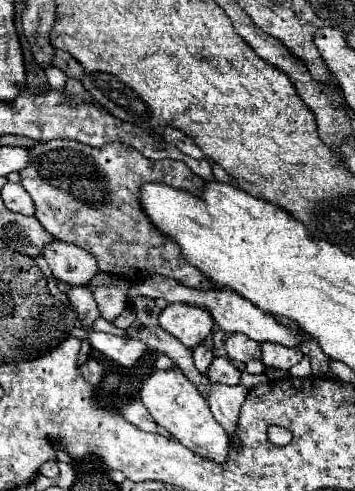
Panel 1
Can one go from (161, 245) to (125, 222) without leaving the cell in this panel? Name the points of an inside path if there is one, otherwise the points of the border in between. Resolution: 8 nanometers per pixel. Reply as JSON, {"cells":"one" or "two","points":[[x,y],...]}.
{"cells":"one","points":[[144,238]]}

